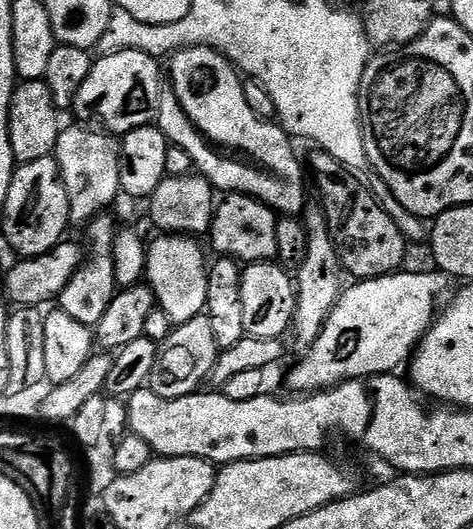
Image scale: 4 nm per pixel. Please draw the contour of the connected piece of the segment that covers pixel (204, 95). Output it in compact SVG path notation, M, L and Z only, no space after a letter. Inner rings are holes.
M182 47L170 56L167 65L171 87L175 90L176 101L179 102L178 105L167 93L162 94L159 99L157 125L168 142L172 146L185 149L196 172L209 180L216 192L252 195L280 216L302 216L309 200L307 187L303 184L305 167L304 164L303 167L299 164L299 159L295 156L296 144L278 122L257 117L257 113L249 109L249 101L245 101L243 92L244 80L237 74L235 64L213 47Z

